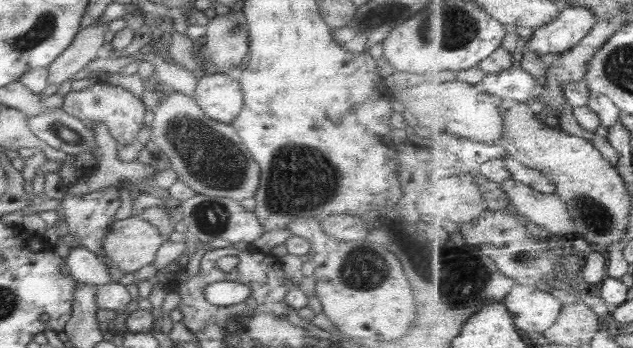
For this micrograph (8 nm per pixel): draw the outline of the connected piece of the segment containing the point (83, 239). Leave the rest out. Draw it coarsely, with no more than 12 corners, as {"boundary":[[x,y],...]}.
{"boundary":[[118,186],[65,193],[69,233],[97,258],[119,208]]}

